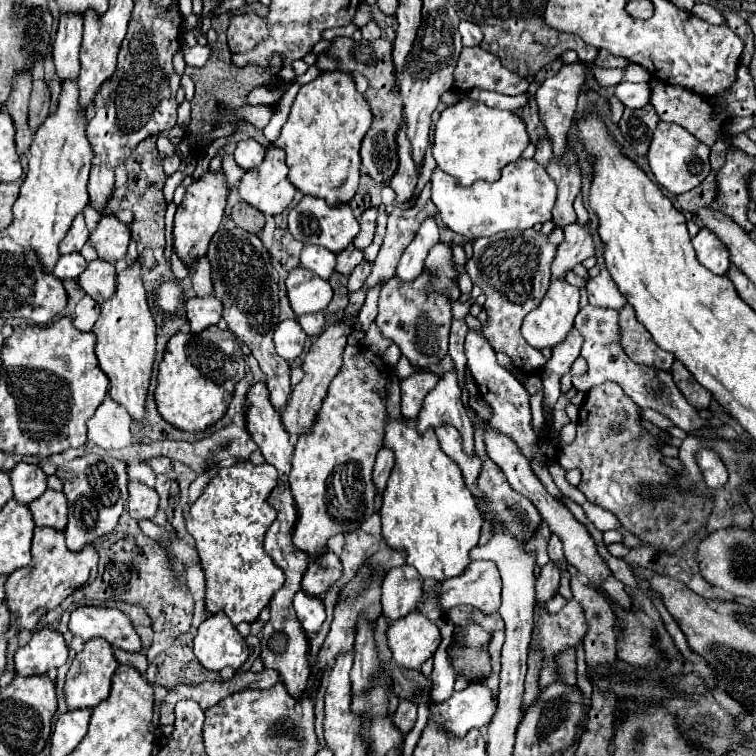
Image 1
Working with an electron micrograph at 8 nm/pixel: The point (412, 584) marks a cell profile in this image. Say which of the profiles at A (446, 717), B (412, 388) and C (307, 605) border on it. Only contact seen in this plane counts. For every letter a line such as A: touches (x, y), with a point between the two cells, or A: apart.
A: apart
B: apart
C: apart

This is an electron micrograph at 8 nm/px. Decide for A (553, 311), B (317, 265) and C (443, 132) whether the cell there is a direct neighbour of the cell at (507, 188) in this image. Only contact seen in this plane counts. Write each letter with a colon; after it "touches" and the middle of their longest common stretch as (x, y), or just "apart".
A: apart
B: apart
C: touches (479, 179)

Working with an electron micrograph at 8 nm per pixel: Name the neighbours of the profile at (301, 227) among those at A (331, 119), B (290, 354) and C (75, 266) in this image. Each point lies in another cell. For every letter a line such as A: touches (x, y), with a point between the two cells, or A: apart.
A: touches (326, 200)
B: apart
C: apart

